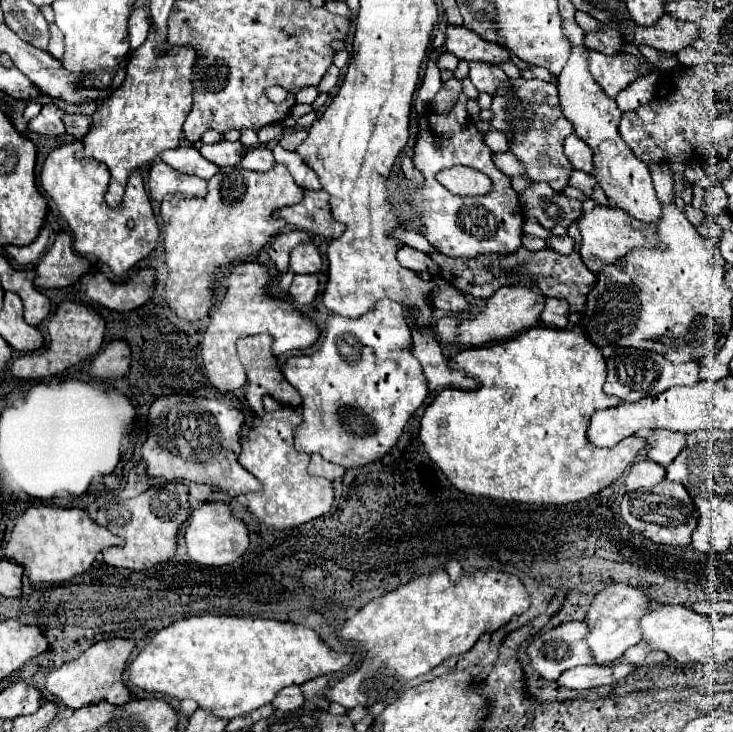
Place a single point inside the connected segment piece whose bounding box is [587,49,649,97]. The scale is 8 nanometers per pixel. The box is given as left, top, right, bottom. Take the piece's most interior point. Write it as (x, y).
(613, 73)

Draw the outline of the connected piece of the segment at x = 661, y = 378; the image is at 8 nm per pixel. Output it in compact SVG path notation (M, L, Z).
M615 349L615 353L607 359L607 381L605 381L603 391L607 395L615 395L623 401L639 401L643 397L663 393L673 385L695 385L697 381L699 381L699 365L697 363L673 365L663 355L657 355L653 351Z

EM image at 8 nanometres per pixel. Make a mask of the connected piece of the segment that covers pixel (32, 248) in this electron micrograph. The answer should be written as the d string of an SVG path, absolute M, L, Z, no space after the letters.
M43 227L43 229L41 229L41 235L39 235L33 243L23 245L23 247L9 245L9 247L5 247L5 251L9 253L9 257L11 257L17 265L27 265L27 263L31 263L31 261L37 261L37 259L43 255L43 251L45 251L45 247L47 247L47 237L49 237L49 229Z

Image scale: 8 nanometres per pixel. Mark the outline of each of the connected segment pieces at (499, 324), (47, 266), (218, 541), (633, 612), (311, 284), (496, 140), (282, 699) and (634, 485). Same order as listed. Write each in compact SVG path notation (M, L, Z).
M501 287L493 297L489 297L481 309L481 313L475 319L455 319L455 317L443 317L437 323L437 339L443 343L453 345L467 345L467 347L481 347L497 339L511 337L519 331L525 331L539 323L539 315L545 307L545 295L537 289L525 289L525 287Z
M61 231L51 249L37 263L37 287L69 287L89 271L89 259L71 251L71 235Z
M203 503L193 509L187 529L185 529L185 543L187 543L187 553L191 561L199 565L227 565L233 563L237 557L241 557L247 547L249 547L249 531L241 519L237 519L229 505L225 503Z
M615 583L615 585L609 585L607 589L603 589L601 593L597 593L585 621L589 625L587 643L589 643L589 647L591 647L599 665L613 663L629 647L633 647L641 641L639 619L649 611L651 611L651 599L649 599L649 595L645 595L637 587L631 587L631 585L625 585L625 583Z
M295 275L293 283L291 283L291 289L289 289L289 295L293 297L295 303L307 305L315 299L317 287L319 287L317 275Z
M489 131L484 135L486 145L493 152L509 151L509 141L505 134L501 131Z
M297 685L285 687L285 691L281 691L281 693L273 699L275 709L281 709L281 711L299 709L303 703L305 703L305 697L303 697L303 693L301 693L301 689L299 689Z
M645 459L645 461L635 463L629 469L625 485L627 485L627 491L637 491L641 487L643 489L653 489L661 481L665 481L665 467Z

